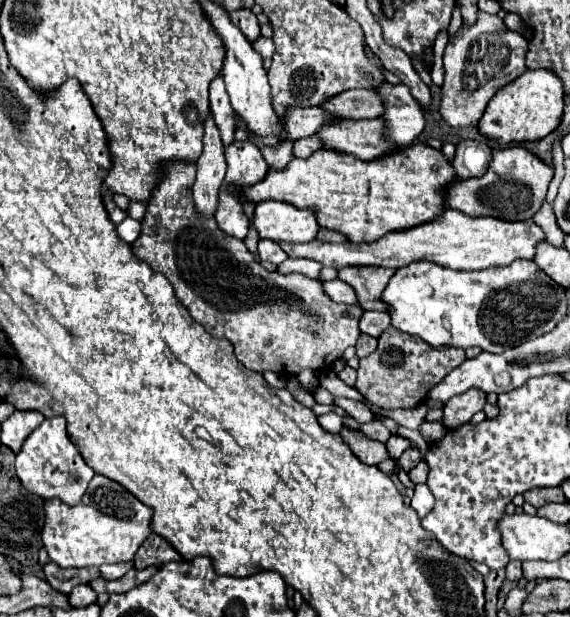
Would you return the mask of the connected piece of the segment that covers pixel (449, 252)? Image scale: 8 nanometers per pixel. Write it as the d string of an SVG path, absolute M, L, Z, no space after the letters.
M444 208L436 220L424 222L408 230L394 230L378 238L376 242L344 242L328 244L312 240L308 244L288 244L278 242L290 258L316 260L322 266L344 268L344 266L384 266L384 268L404 268L418 260L430 260L452 270L482 270L488 266L506 266L512 260L528 258L536 254L536 244L544 240L544 232L534 220L506 222L498 218L470 218L458 210Z

